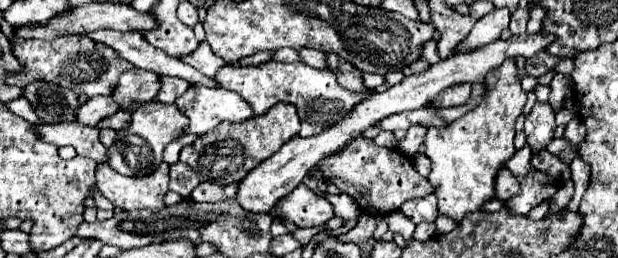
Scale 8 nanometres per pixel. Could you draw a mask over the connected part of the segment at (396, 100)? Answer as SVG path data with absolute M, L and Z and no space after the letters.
M522 33L522 35L514 35L508 41L498 39L498 41L488 43L488 45L484 45L484 47L472 51L472 53L452 55L452 57L436 63L436 65L430 65L430 69L424 71L424 73L404 77L402 83L390 87L384 93L374 91L374 95L370 95L370 99L364 99L362 103L358 103L358 107L354 107L354 111L350 111L350 115L346 115L346 119L340 119L338 123L334 123L334 127L328 127L326 131L322 131L322 135L294 137L294 139L290 139L290 143L284 143L284 147L280 147L280 151L276 151L270 159L262 161L254 171L250 171L250 175L246 175L246 179L242 179L240 189L236 193L236 199L242 203L242 207L246 211L272 213L274 205L282 197L286 197L292 189L296 189L302 183L304 175L318 161L322 161L328 155L338 153L352 139L360 137L364 129L376 125L380 119L384 119L388 115L394 115L394 113L400 113L400 111L412 111L412 109L424 107L424 105L428 105L432 101L432 97L436 97L440 91L444 91L446 87L450 87L454 83L482 83L486 73L492 71L494 67L498 67L500 63L504 63L506 59L514 59L518 55L532 57L538 51L544 51L546 45L550 45L552 41L554 41L552 35L542 35L542 33L536 33L536 35Z

